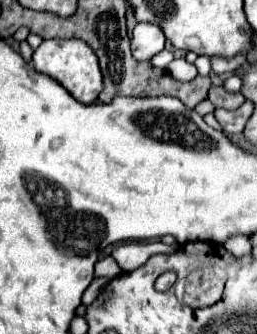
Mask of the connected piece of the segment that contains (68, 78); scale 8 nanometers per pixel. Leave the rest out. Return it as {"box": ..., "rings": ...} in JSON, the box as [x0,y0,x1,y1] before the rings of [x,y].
{"box":[33,39,103,103],"rings":[[[47,39],[43,41],[37,51],[33,53],[33,67],[55,81],[59,81],[77,101],[81,103],[93,103],[101,89],[103,89],[103,77],[99,71],[97,55],[91,51],[91,47],[85,41],[79,39]]]}

